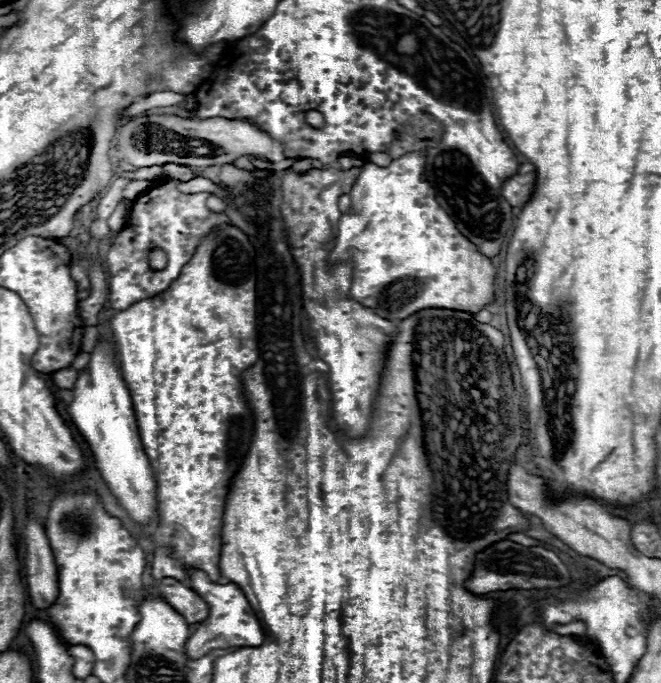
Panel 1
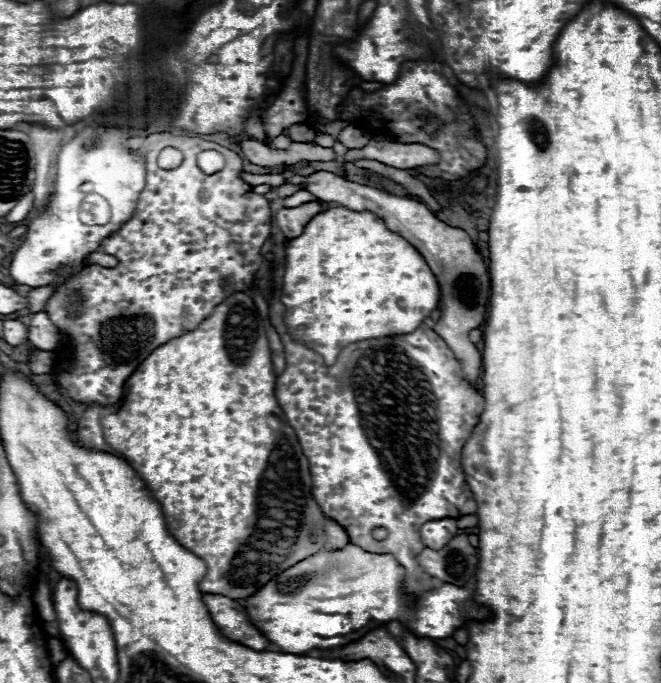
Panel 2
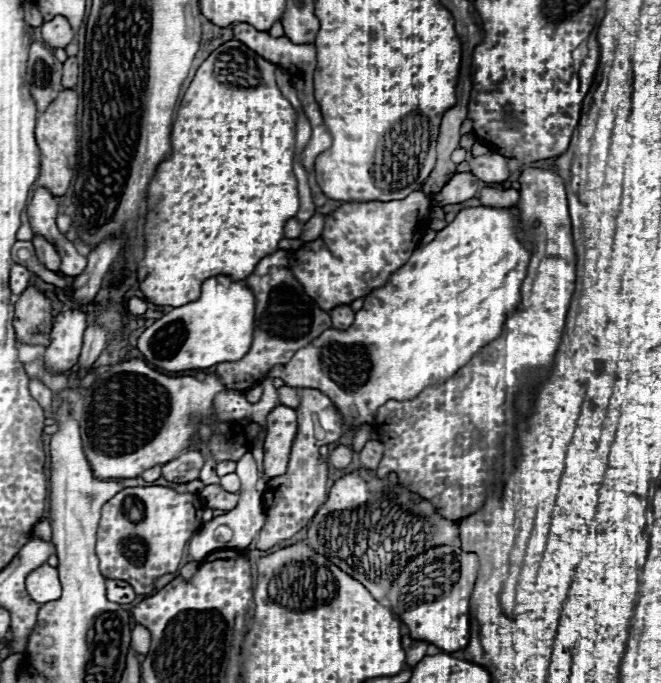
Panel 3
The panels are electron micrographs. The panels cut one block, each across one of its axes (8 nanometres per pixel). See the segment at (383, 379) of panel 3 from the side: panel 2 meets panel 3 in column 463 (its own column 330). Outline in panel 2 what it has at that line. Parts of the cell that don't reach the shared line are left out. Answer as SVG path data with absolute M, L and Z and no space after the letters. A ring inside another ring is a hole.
M344 206L316 214L304 232L286 246L286 266L282 278L280 302L286 306L284 324L292 340L316 350L326 366L336 362L340 350L364 338L386 338L392 334L410 334L436 308L440 288L438 282L418 254L418 250L402 236L390 232L382 218L372 212L354 212Z

